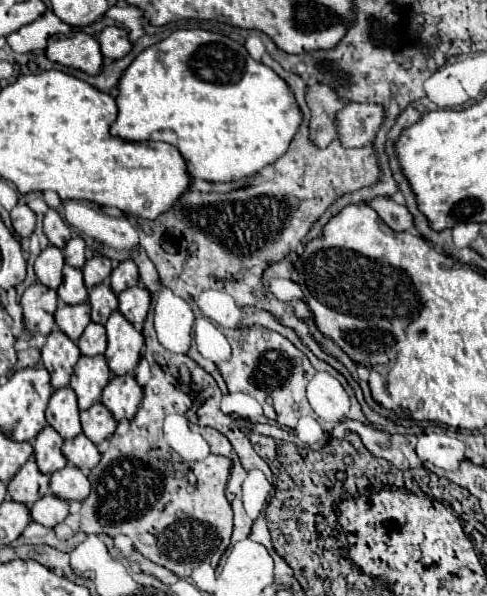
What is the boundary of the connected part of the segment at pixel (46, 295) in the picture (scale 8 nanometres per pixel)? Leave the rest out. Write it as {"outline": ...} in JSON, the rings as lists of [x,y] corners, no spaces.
{"outline":[[[34,283],[24,291],[20,305],[22,305],[26,329],[30,333],[38,331],[42,335],[50,335],[54,327],[54,311],[58,305],[56,291],[40,283]]]}

